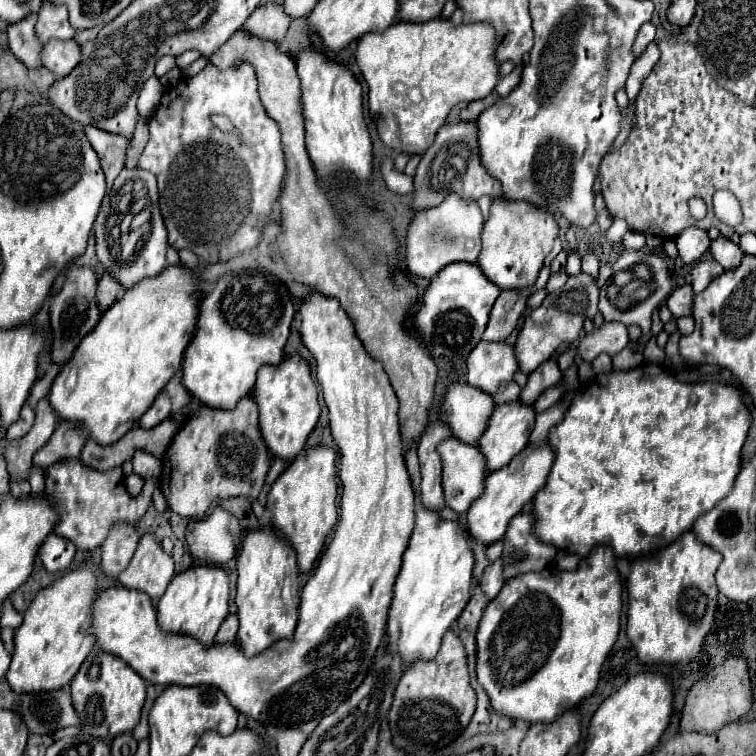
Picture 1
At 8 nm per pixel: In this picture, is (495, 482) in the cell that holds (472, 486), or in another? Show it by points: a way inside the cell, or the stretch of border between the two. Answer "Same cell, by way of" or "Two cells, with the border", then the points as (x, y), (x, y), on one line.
Two cells, with the border (463, 519), (470, 504), (477, 500), (478, 496), (482, 495), (484, 482), (489, 473)

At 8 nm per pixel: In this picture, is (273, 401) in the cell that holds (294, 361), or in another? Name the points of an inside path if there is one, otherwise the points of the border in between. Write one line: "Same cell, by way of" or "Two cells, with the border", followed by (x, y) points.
Same cell, by way of (277, 396)

